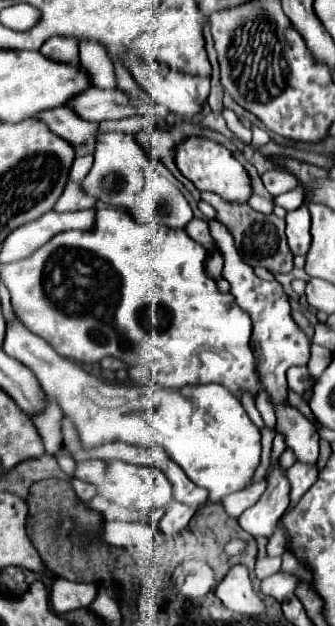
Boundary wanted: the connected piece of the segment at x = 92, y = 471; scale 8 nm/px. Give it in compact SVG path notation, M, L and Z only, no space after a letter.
M98 459L80 461L80 463L76 463L76 469L74 469L76 479L82 479L82 481L88 481L88 483L94 483L94 485L102 483L104 475L106 475L104 461L98 461Z

